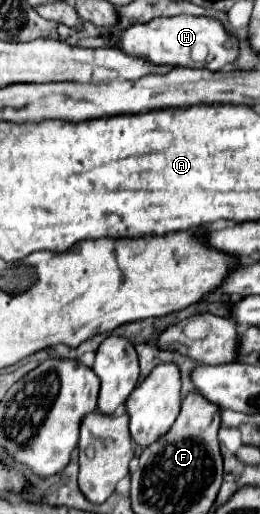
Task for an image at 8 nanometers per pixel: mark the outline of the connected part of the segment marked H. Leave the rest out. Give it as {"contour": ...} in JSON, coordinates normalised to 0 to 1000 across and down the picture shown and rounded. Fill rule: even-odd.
{"contour":[[[604,33],[558,49],[512,49],[488,60],[412,68],[427,80],[465,80],[465,95],[496,107],[535,107],[596,126],[688,126],[750,134],[842,138],[919,111],[919,76],[865,60],[858,45],[827,33]]]}

